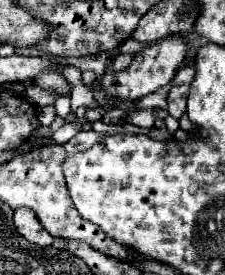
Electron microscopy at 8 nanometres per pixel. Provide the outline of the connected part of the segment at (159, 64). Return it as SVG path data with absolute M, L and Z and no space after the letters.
M172 34L172 38L166 38L164 42L156 42L146 46L142 52L134 54L130 66L126 70L122 70L120 74L104 74L102 76L102 86L106 90L108 96L118 96L122 100L140 100L144 94L150 94L154 90L158 90L160 86L166 86L176 70L184 64L186 60L186 40L182 34Z

